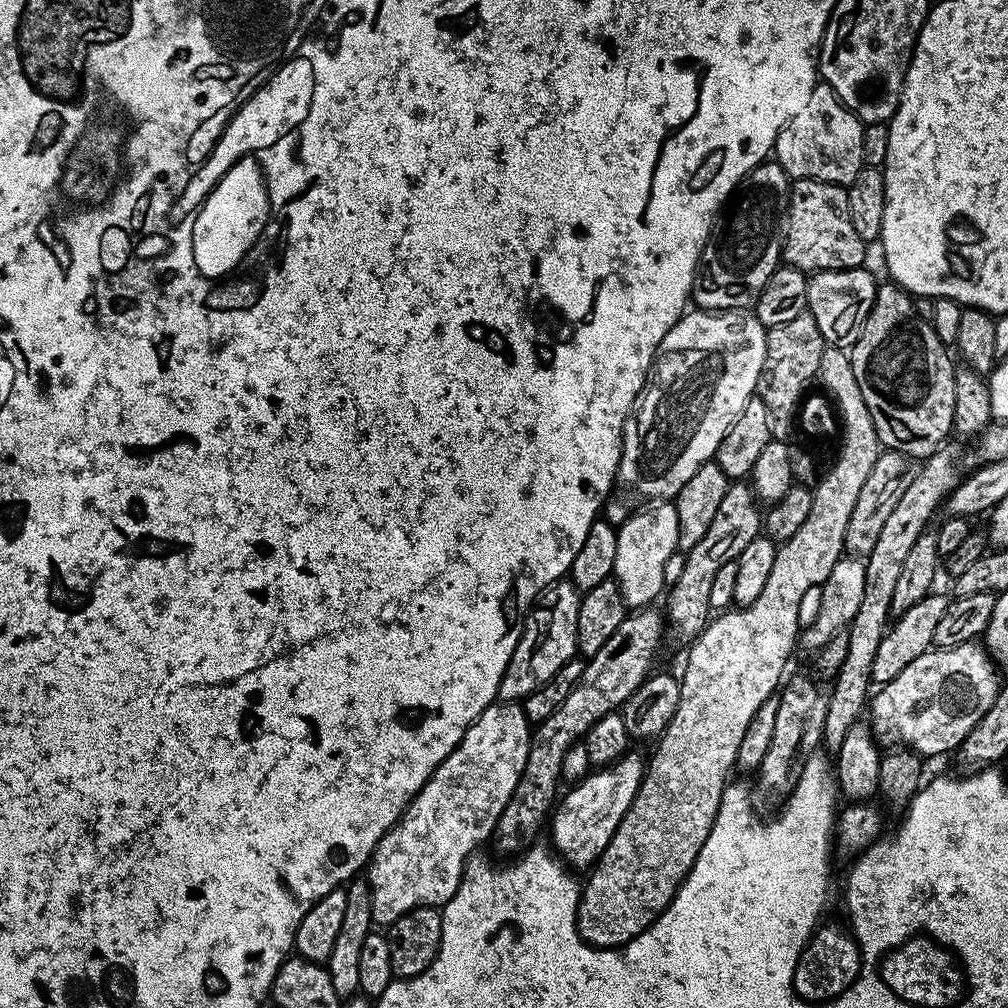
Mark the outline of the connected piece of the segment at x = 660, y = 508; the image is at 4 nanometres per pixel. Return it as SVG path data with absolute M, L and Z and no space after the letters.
M656 502L637 510L616 529L618 550L614 553L612 576L629 609L647 608L665 591L664 571L670 554L678 549L678 514L672 502Z

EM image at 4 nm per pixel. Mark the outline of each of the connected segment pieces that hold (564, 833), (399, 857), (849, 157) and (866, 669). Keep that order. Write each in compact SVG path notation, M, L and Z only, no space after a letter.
M629 750L616 763L589 771L579 784L571 785L567 789L569 792L559 797L550 816L550 844L555 855L569 869L591 869L596 859L606 850L606 846L610 846L614 830L618 830L622 818L626 818L626 810L630 810L630 802L634 802L638 794L645 767L645 757L640 757L635 750Z
M493 702L486 710L482 710L455 750L440 763L420 793L408 803L400 821L380 839L372 851L372 858L366 865L366 879L372 903L373 925L393 924L415 908L443 906L455 894L464 867L479 849L476 847L487 836L489 839L495 833L502 810L506 810L512 800L518 778L522 778L522 770L526 766L532 734L533 729L519 703Z
M817 83L810 102L780 129L774 149L775 163L780 164L793 181L821 180L827 184L850 185L866 167L862 158L864 125L863 120L840 102L830 85Z
M941 447L932 453L917 467L914 482L902 494L898 506L890 514L886 526L878 538L874 550L864 560L866 570L866 586L862 593L862 603L858 605L858 614L854 614L848 633L848 649L846 662L842 662L840 672L831 681L832 688L828 692L828 705L826 706L826 726L824 727L823 747L834 754L842 746L842 738L846 738L846 730L856 724L860 714L865 713L866 705L870 700L872 683L872 666L874 654L878 654L878 642L882 642L884 633L890 624L891 598L897 587L897 579L901 576L902 562L906 561L914 542L926 531L928 519L936 508L936 503L943 501L958 483L956 476L956 456L948 449Z

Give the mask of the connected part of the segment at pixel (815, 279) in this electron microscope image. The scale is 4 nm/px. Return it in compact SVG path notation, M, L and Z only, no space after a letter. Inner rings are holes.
M861 266L846 270L813 272L808 276L808 312L814 318L825 345L851 345L860 333L860 327L866 322L874 306L878 287L878 280L866 269L867 267Z

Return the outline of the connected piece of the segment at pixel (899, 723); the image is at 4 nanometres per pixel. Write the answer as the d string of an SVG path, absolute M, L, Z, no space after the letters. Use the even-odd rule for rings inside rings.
M973 642L954 646L953 648L933 647L926 654L914 658L898 678L889 684L883 685L880 692L871 697L870 714L872 720L870 727L872 735L884 746L903 746L919 752L921 757L940 756L943 752L955 753L960 743L978 726L978 722L994 706L994 698L998 698L1002 681L1001 673L991 656L988 655L983 643Z

